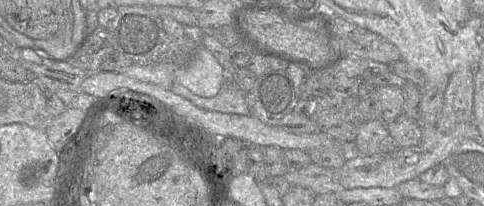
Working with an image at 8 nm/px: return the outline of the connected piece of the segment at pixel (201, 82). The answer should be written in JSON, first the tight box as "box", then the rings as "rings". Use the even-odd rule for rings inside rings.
{"box":[175,46,223,97],"rings":[[[203,46],[198,47],[192,59],[184,67],[175,70],[175,82],[201,97],[215,96],[221,88],[223,76],[223,67],[214,55]]]}

